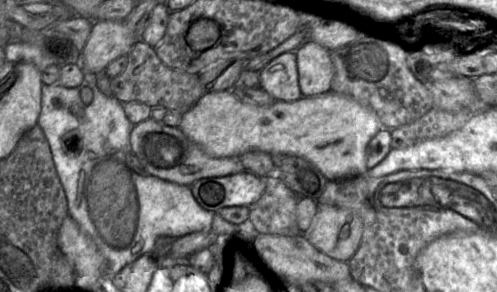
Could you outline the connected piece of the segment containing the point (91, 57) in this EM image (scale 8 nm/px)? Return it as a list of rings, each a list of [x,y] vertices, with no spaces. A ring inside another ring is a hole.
[[[97,20],[93,22],[91,33],[82,49],[80,64],[85,72],[98,74],[105,71],[108,64],[121,55],[127,55],[139,40],[135,32],[124,20]]]

